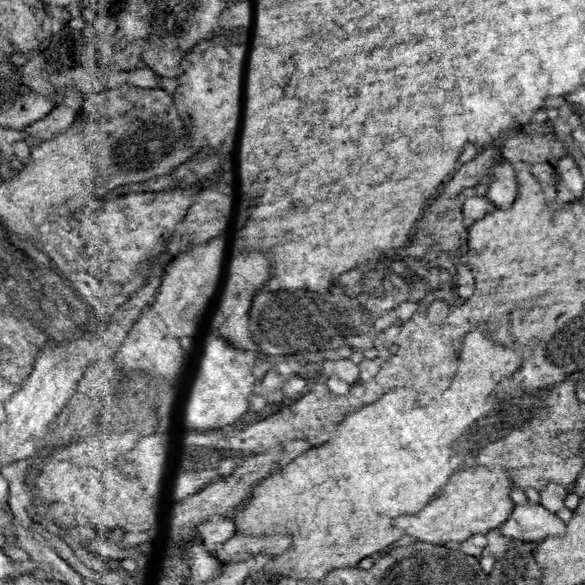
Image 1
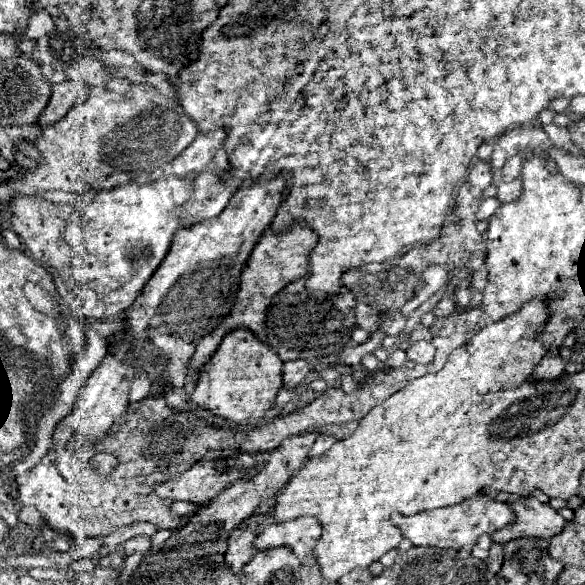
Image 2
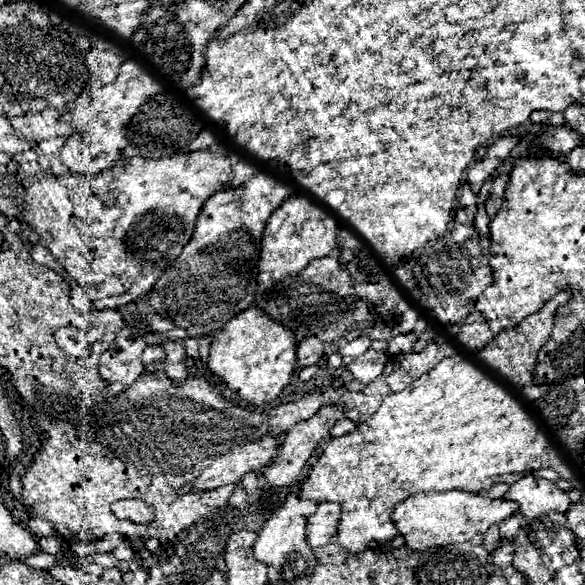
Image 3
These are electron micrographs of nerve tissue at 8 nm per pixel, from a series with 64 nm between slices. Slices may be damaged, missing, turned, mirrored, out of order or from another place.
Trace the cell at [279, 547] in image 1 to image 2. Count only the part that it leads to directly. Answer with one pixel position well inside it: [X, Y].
[301, 535]

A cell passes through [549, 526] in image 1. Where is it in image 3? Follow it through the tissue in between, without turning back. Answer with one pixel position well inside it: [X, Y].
[537, 498]

